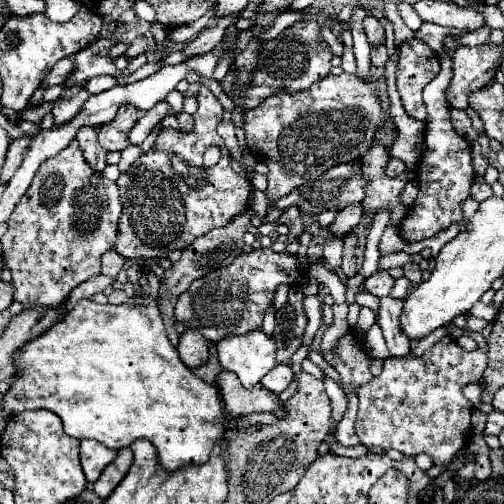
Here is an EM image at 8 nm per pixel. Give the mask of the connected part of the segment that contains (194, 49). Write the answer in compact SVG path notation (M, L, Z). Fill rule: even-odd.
M230 15L230 17L222 17L216 27L204 29L196 39L192 39L192 41L182 49L182 53L184 53L186 57L192 57L192 55L202 55L202 53L210 51L214 45L218 45L218 41L222 39L222 35L224 35L226 27L232 23L232 19L234 19L232 15Z

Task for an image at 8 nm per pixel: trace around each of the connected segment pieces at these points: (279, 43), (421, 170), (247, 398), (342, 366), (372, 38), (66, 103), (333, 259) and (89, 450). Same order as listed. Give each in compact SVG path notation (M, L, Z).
M298 21L292 27L284 29L278 37L270 39L264 43L262 53L260 53L260 61L258 61L258 71L254 73L254 81L252 81L252 89L246 91L232 91L232 83L236 81L232 73L228 73L222 79L222 89L234 99L238 101L238 105L242 105L246 111L260 105L262 99L266 99L268 95L276 93L278 89L286 89L290 93L294 91L302 91L308 89L312 83L320 81L322 77L326 77L332 69L332 51L328 47L328 43L320 37L320 25L314 21Z
M446 51L440 53L442 71L434 81L424 87L424 103L428 107L428 121L424 131L424 149L418 165L418 199L410 207L408 217L402 221L400 235L406 241L420 241L436 235L454 221L462 221L462 201L470 197L470 185L474 181L472 155L468 141L458 135L450 121L450 109L446 105L446 89L452 77L452 59Z
M220 371L216 377L216 385L220 387L222 399L226 403L226 409L230 415L248 415L258 411L272 411L278 417L282 417L282 407L278 403L278 395L270 393L264 385L254 385L252 389L242 387L238 377L230 371Z
M352 333L342 337L340 347L338 347L338 355L326 357L326 361L330 365L334 365L336 371L340 373L340 381L342 381L344 391L356 391L356 387L360 387L372 379L372 373L368 369L370 357L366 355L364 349L358 349L354 345Z
M368 15L368 17L364 19L364 31L366 31L366 37L368 37L372 49L384 45L384 29L382 29L382 25L378 23L376 17Z
M82 89L78 95L70 97L70 99L58 99L54 109L52 109L52 115L54 115L54 125L62 125L66 121L70 121L84 105L84 101L88 99L88 91Z
M328 237L326 247L324 247L324 259L328 261L328 265L332 267L332 271L342 267L342 239L338 237Z
M88 439L82 441L80 443L80 461L86 473L86 479L94 483L100 477L100 473L104 471L104 467L114 461L116 453L118 453L116 449L108 449L98 441L88 441Z

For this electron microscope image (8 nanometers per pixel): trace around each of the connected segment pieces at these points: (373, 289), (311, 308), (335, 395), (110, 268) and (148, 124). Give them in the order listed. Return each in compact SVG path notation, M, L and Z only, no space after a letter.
M378 269L374 275L370 275L370 277L364 281L368 293L372 293L372 295L376 295L376 297L390 295L394 283L396 283L396 279L394 279L386 269Z
M316 295L312 297L304 297L304 311L306 311L306 317L308 317L308 325L306 325L306 331L302 335L302 345L310 345L320 323L322 323L322 309L320 309L320 299Z
M324 379L324 387L326 387L326 395L332 401L332 425L336 425L342 419L348 401L346 401L344 391L332 379Z
M108 251L104 257L102 257L102 275L106 277L114 277L118 275L118 271L124 267L124 257L118 255L116 251Z
M160 101L158 105L154 105L150 111L146 111L146 115L132 127L130 131L130 143L132 145L140 145L148 135L150 131L170 113L170 105L168 101Z

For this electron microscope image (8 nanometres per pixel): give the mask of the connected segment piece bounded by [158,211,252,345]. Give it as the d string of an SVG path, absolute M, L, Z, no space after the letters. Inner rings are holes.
M242 211L242 215L234 217L234 221L230 221L228 225L224 227L218 227L218 229L212 229L210 233L198 237L192 245L188 245L184 251L182 251L182 257L166 271L166 277L164 277L164 283L160 285L160 313L162 313L162 319L164 319L164 325L166 325L166 333L168 333L168 339L172 345L178 345L178 331L176 331L176 321L174 321L174 305L176 305L176 299L180 293L184 293L190 283L194 279L200 279L204 277L206 273L214 271L214 269L220 269L220 267L226 267L230 265L244 249L244 233L248 231L248 225L252 225L252 211Z

